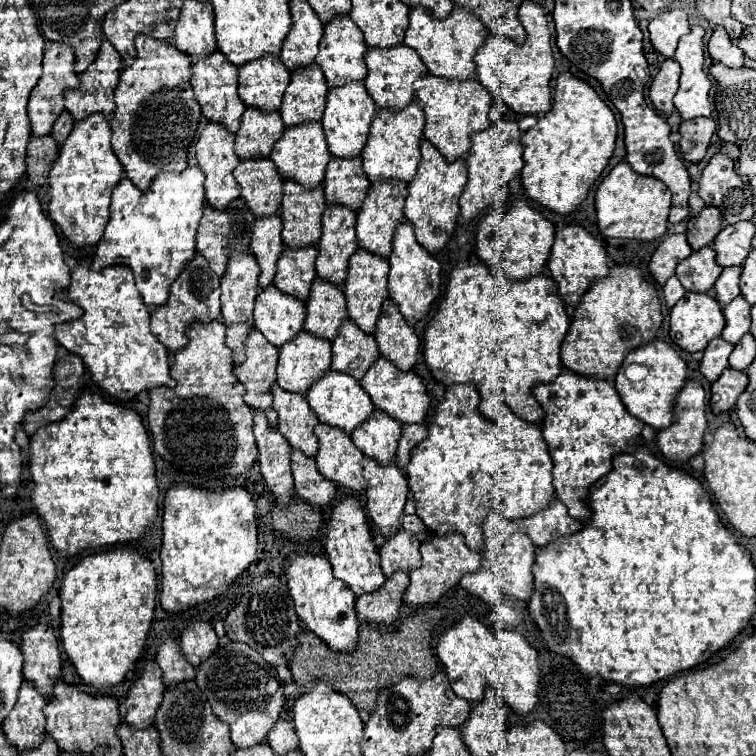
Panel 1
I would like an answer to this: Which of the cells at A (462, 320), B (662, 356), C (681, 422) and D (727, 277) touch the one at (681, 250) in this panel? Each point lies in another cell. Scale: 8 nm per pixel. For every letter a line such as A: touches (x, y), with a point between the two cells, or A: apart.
A: apart
B: apart
C: apart
D: apart

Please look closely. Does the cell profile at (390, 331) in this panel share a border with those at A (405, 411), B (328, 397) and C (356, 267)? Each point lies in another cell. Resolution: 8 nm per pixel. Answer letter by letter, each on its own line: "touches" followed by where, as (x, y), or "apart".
A: touches (394, 363)
B: apart
C: touches (378, 314)

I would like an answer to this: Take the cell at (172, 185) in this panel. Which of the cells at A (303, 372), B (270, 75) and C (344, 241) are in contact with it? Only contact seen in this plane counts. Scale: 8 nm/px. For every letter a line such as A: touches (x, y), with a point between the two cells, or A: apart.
A: apart
B: apart
C: apart

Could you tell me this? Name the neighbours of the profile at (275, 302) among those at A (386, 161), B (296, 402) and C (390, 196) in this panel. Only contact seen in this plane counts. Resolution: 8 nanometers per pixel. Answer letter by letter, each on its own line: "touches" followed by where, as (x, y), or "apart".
A: apart
B: apart
C: apart

